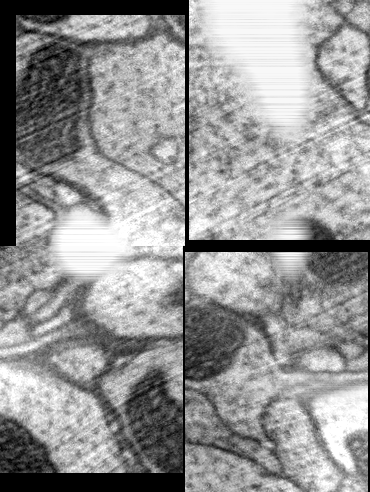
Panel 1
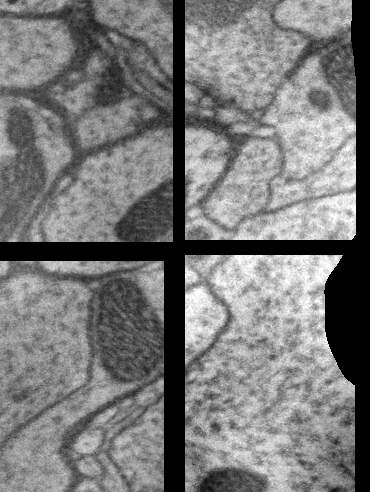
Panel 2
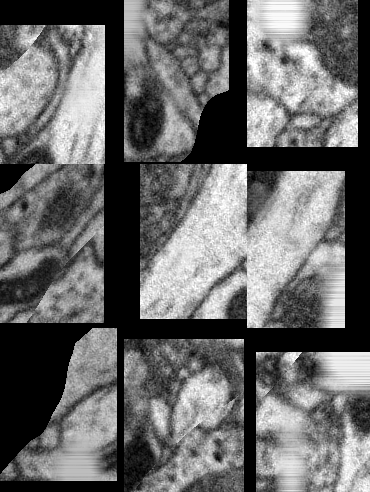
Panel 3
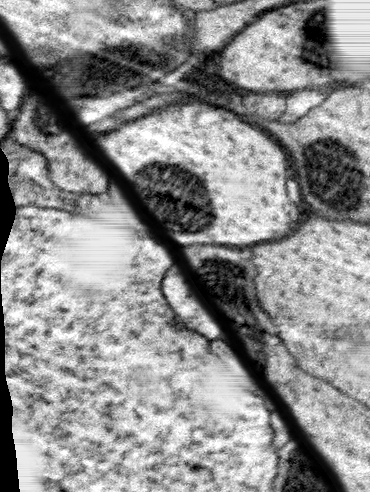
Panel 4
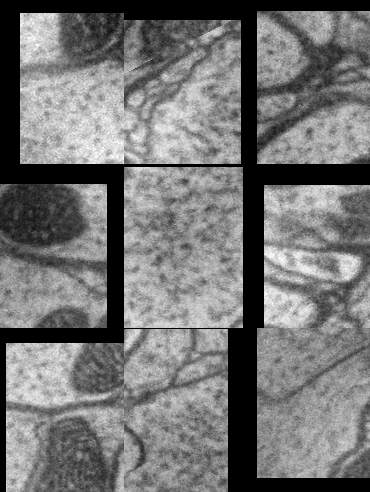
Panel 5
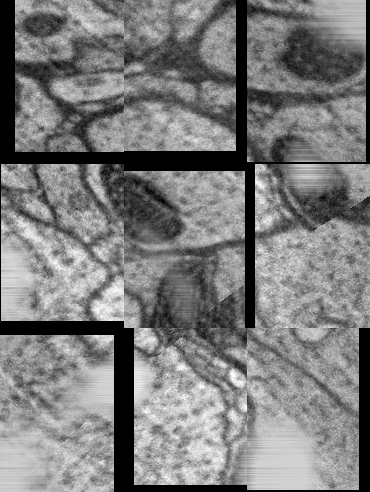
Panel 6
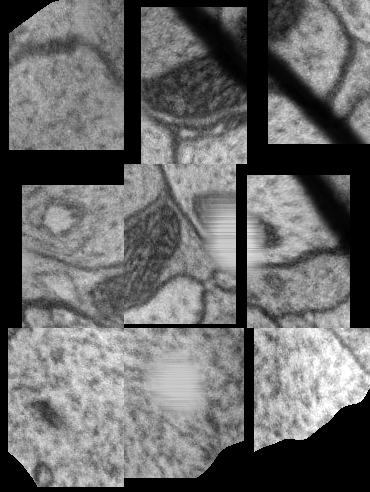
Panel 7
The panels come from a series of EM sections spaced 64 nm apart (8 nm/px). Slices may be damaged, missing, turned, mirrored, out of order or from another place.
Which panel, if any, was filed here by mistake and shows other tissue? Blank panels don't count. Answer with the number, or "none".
3

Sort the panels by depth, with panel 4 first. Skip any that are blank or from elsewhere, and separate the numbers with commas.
4, 5, 6, 7, 1, 2

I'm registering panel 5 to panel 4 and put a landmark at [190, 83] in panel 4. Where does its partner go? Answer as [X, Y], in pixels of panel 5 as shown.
[344, 74]

